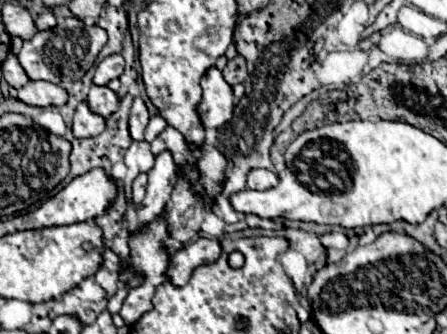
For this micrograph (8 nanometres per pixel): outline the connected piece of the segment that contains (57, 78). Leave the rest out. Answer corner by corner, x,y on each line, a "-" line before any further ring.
63,18
55,28
37,32
31,40
23,42
19,62
31,80
49,80
53,84
59,84
61,80
77,80
85,74
85,68
77,64
73,52
89,48
83,38
85,38
85,24
79,18

